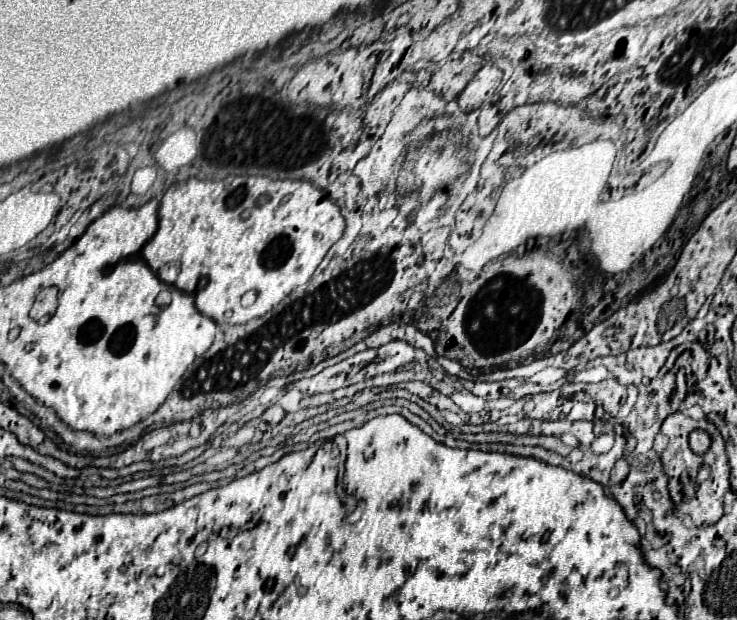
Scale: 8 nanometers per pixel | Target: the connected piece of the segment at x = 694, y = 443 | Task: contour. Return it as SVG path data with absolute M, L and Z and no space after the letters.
M694 430L690 434L690 448L696 454L706 454L706 450L710 448L710 436L704 430Z

